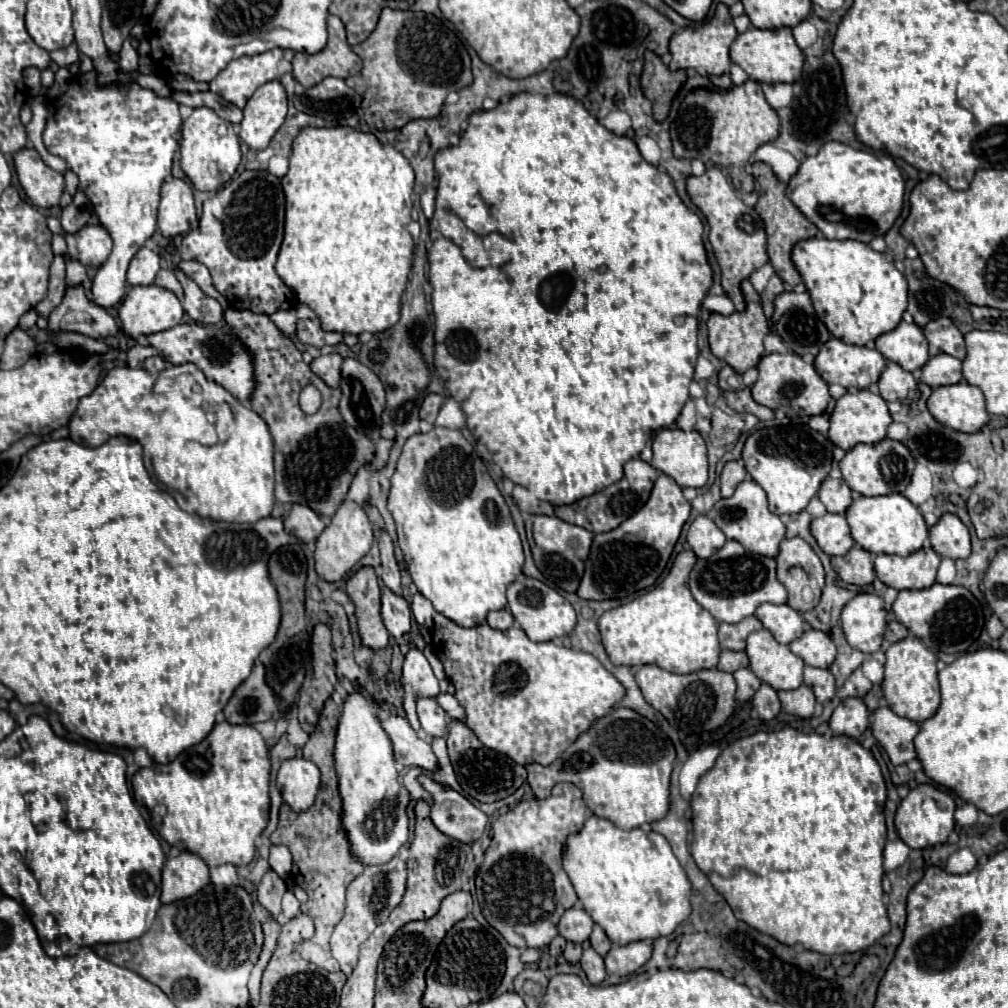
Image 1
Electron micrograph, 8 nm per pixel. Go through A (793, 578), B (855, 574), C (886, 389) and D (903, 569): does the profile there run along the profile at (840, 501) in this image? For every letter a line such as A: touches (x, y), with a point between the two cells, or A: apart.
A: apart
B: apart
C: apart
D: apart

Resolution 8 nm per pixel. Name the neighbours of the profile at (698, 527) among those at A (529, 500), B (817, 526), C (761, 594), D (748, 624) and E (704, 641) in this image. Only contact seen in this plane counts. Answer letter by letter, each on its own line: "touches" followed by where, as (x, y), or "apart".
A: apart
B: apart
C: touches (715, 552)
D: apart
E: touches (693, 552)

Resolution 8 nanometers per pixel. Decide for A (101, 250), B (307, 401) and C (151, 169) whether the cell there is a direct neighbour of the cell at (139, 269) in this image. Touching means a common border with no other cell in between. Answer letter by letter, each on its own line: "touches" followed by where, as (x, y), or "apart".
A: apart
B: apart
C: touches (130, 261)

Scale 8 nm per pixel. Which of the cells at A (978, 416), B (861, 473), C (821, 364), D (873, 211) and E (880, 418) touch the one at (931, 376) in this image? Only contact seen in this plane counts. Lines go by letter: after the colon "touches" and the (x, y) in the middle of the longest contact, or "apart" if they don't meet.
A: touches (948, 384)
B: apart
C: apart
D: apart
E: apart

